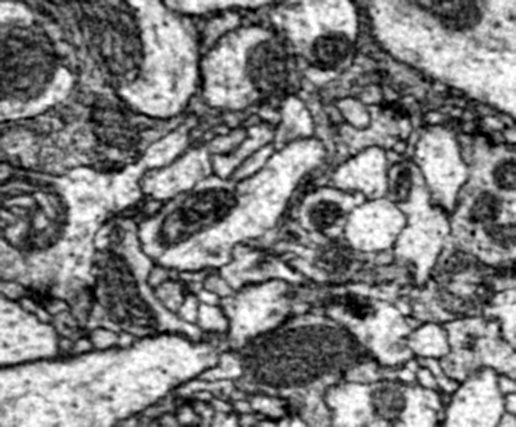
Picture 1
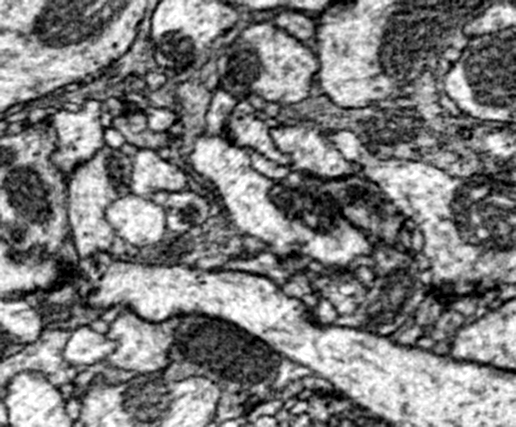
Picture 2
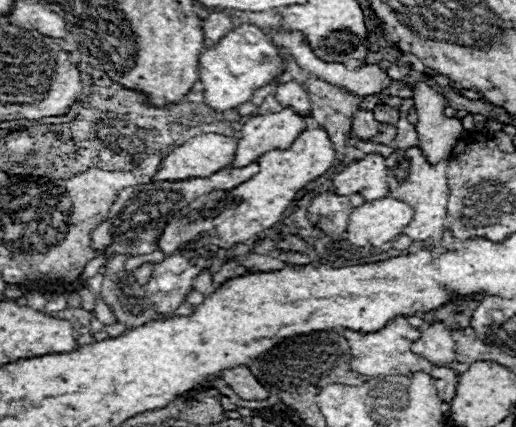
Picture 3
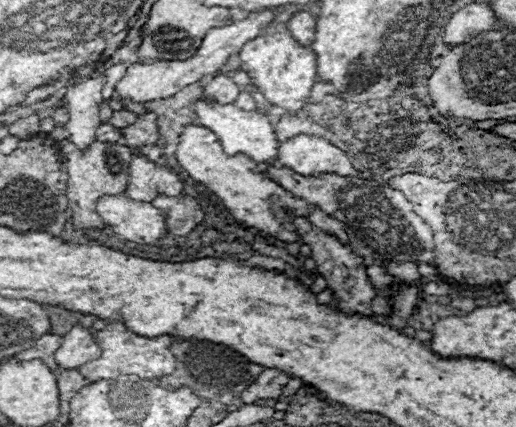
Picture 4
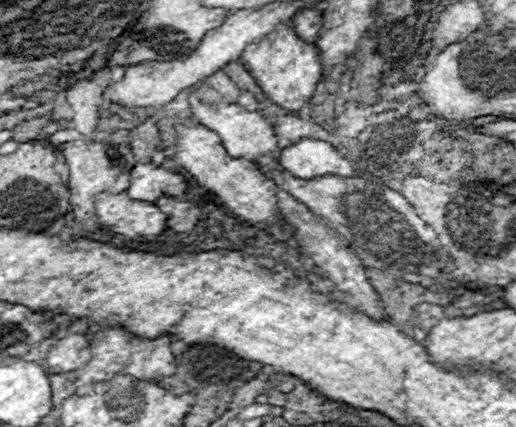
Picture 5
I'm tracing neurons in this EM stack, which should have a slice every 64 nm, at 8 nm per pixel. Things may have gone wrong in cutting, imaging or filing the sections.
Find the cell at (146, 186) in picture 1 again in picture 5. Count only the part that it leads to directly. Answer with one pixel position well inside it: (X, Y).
(307, 160)

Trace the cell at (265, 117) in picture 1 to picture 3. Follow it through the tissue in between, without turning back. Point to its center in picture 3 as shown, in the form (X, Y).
(270, 105)

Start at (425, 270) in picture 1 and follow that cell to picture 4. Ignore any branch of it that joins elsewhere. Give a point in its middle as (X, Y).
(101, 170)

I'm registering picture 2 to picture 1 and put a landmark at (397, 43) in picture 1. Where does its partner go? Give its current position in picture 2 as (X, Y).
(120, 47)

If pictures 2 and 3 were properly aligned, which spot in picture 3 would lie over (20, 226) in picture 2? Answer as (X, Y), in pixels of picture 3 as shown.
(497, 230)

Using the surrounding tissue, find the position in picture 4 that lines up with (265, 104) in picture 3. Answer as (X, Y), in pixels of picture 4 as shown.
(250, 104)

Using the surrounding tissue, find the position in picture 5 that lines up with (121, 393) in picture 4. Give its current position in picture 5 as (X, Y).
(116, 394)

